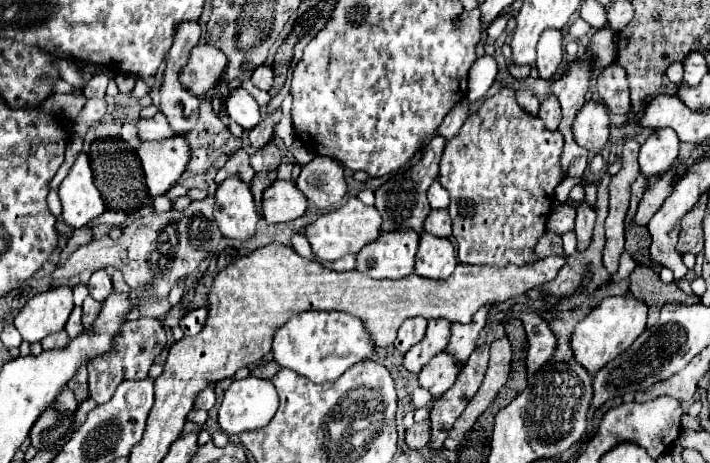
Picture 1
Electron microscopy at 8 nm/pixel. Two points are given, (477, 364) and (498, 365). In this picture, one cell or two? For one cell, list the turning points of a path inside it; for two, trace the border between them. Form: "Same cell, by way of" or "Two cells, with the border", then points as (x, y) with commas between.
Two cells, with the border (447, 438), (455, 422), (463, 413), (463, 410), (465, 410), (467, 404), (475, 397), (483, 383), (490, 358), (490, 345)

